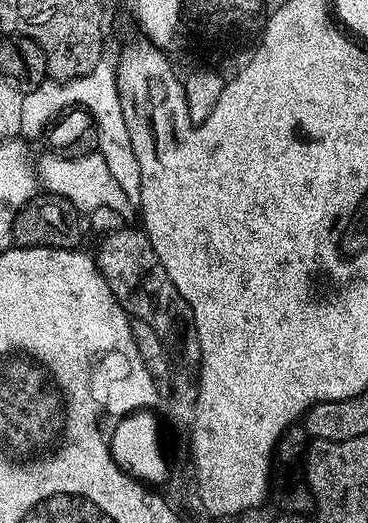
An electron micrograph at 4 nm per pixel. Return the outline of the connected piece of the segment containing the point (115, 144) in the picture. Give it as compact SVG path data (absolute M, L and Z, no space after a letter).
M102 59L96 67L86 76L77 76L76 79L61 81L53 78L48 78L42 81L39 85L35 85L30 93L27 91L21 100L20 106L20 132L19 135L28 142L35 142L41 135L42 137L49 131L49 126L63 112L71 107L84 108L91 116L93 123L96 125L97 131L100 130L98 136L98 150L108 165L108 170L111 171L112 178L122 187L124 194L128 195L130 201L138 203L140 196L140 188L142 182L140 180L140 162L136 160L135 151L132 150L130 144L130 136L127 134L127 126L123 118L123 107L121 106L120 98L118 97L117 89L117 71L113 61Z

